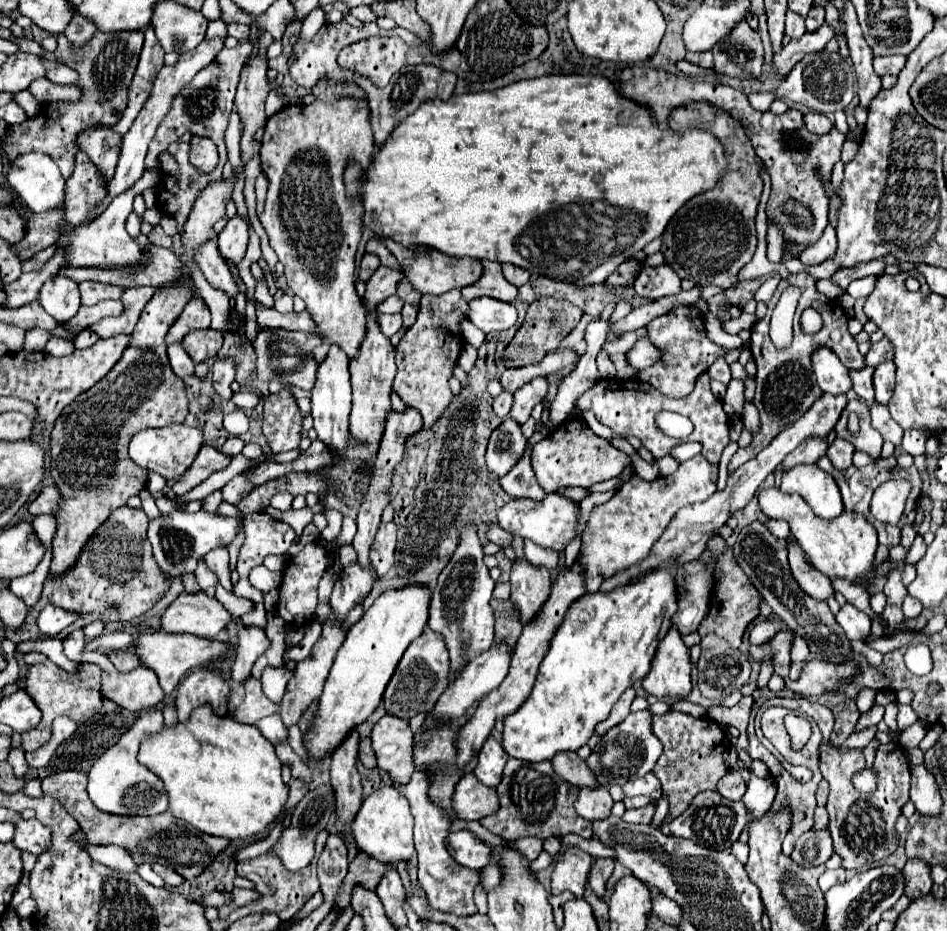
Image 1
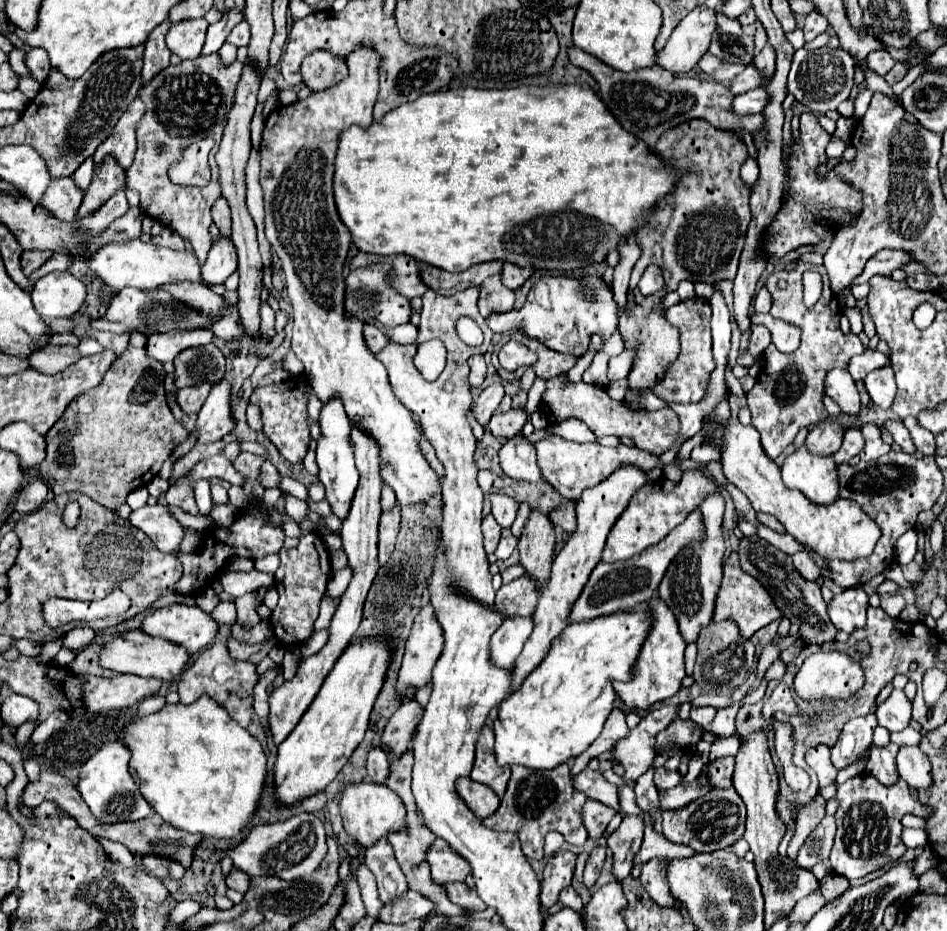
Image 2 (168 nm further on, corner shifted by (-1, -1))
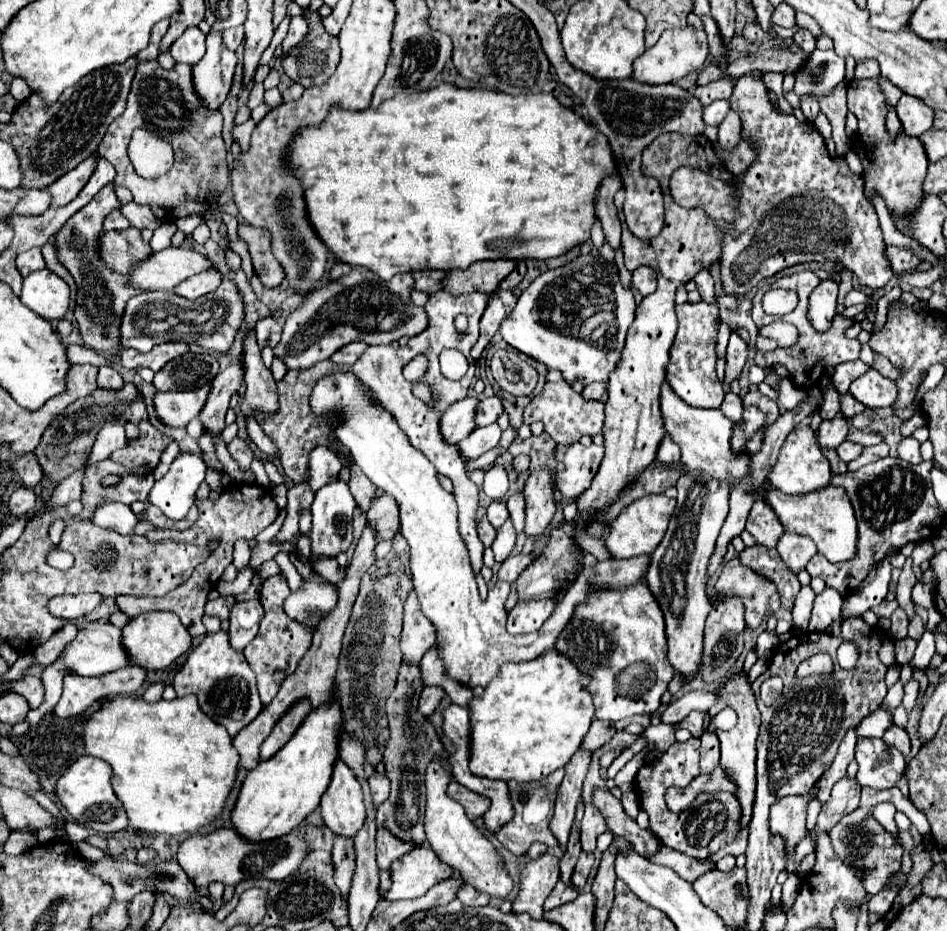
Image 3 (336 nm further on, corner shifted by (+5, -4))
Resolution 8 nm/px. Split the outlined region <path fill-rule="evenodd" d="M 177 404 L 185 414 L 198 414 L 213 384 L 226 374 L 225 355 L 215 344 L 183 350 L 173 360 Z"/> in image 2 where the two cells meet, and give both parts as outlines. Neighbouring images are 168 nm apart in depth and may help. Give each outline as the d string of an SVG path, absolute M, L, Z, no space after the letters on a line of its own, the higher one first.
M212 343L183 350L174 358L173 366L177 389L197 383L217 384L226 374L225 355Z
M197 383L195 386L178 389L176 394L177 404L185 414L198 414L211 387L212 385L209 383Z

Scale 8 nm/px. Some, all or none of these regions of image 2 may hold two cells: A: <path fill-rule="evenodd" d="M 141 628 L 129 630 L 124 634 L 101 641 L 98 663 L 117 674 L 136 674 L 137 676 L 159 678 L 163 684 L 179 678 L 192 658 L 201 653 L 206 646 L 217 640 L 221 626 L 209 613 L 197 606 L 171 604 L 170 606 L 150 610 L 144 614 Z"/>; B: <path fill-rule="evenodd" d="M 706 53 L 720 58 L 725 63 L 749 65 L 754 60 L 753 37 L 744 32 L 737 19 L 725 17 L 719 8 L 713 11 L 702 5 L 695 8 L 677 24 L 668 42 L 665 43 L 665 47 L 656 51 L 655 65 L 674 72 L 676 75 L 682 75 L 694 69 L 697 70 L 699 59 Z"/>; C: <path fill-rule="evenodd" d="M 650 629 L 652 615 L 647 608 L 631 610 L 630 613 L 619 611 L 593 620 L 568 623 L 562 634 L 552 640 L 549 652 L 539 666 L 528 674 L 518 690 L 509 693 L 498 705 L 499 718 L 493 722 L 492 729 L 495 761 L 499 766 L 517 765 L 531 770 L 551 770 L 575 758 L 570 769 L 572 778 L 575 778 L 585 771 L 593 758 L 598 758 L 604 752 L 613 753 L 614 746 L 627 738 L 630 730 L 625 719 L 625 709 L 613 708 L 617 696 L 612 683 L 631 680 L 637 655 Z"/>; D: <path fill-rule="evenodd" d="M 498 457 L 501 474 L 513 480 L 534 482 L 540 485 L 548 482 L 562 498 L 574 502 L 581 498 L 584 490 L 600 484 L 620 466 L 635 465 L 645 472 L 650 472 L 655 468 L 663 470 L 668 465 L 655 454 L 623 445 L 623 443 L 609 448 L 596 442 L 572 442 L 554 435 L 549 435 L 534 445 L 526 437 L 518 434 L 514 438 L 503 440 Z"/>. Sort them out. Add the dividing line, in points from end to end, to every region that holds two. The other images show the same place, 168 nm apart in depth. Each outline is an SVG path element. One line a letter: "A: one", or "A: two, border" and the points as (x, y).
A: two, border (140, 630), (142, 629), (149, 635), (162, 637), (178, 644), (191, 659)
B: two, border (716, 11), (716, 26), (711, 34), (708, 52)
C: two, border (614, 709), (607, 716), (602, 729), (594, 740), (575, 758)
D: two, border (534, 445), (537, 465), (545, 481)

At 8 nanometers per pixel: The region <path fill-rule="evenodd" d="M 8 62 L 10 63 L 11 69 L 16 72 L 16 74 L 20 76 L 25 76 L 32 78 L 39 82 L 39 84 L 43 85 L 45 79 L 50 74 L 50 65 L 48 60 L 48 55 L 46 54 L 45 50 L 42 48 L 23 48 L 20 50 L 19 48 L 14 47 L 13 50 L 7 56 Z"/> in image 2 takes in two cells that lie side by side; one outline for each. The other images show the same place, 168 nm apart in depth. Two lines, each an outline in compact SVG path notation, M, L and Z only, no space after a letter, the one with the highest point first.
M14 47L13 50L8 54L8 62L10 63L11 69L16 72L16 74L25 77L31 77L27 66L25 66L25 52L19 48Z
M29 47L23 48L23 52L25 52L25 66L27 66L29 74L31 74L30 78L43 85L43 82L45 82L51 71L48 55L45 50Z

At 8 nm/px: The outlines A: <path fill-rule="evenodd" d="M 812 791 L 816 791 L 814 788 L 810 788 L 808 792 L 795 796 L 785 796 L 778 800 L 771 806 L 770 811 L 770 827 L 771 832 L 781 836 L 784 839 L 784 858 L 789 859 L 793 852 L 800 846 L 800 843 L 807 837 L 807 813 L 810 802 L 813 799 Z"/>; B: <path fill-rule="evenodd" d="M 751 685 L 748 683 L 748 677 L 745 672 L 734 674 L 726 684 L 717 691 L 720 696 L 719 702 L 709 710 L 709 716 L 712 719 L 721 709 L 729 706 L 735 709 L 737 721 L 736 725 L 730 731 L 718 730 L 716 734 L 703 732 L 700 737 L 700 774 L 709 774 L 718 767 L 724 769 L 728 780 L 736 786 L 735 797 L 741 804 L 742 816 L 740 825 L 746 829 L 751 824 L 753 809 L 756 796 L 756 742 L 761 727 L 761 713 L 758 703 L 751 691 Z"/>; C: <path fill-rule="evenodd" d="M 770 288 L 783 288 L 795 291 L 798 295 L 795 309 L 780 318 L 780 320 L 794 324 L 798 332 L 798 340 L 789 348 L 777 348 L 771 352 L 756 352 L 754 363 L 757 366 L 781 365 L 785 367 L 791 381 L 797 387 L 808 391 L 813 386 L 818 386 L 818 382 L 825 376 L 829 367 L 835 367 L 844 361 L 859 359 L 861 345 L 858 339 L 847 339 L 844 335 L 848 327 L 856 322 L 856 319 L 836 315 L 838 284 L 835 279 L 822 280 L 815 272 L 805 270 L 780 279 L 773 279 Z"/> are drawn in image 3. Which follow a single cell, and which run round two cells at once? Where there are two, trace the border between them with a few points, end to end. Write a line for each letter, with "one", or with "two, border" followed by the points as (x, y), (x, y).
A: one
B: two, border (716, 734), (719, 741), (719, 766)
C: two, border (822, 280), (808, 296), (808, 320), (816, 329), (824, 331), (836, 315)

